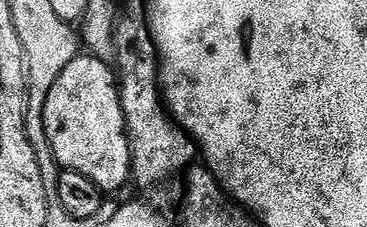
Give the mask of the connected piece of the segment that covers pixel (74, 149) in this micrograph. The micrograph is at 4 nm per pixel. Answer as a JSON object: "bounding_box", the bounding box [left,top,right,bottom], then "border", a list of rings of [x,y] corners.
{"bounding_box":[44,53,132,193],"border":[[[87,53],[70,61],[45,99],[44,123],[50,149],[63,170],[82,173],[105,193],[129,182],[132,154],[124,128],[118,79],[109,64]]]}

